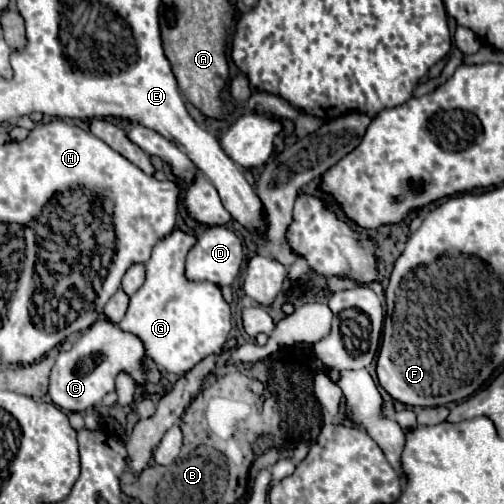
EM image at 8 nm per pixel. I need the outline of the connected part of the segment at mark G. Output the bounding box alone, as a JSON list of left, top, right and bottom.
[119,229,231,375]

